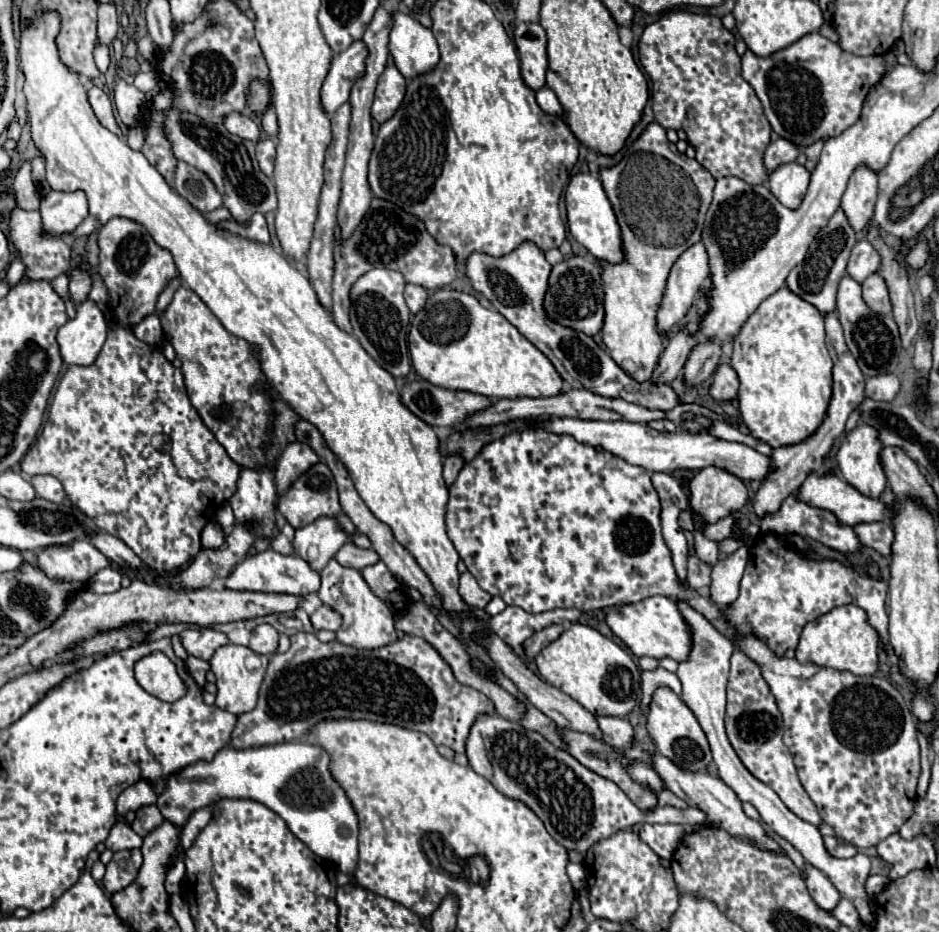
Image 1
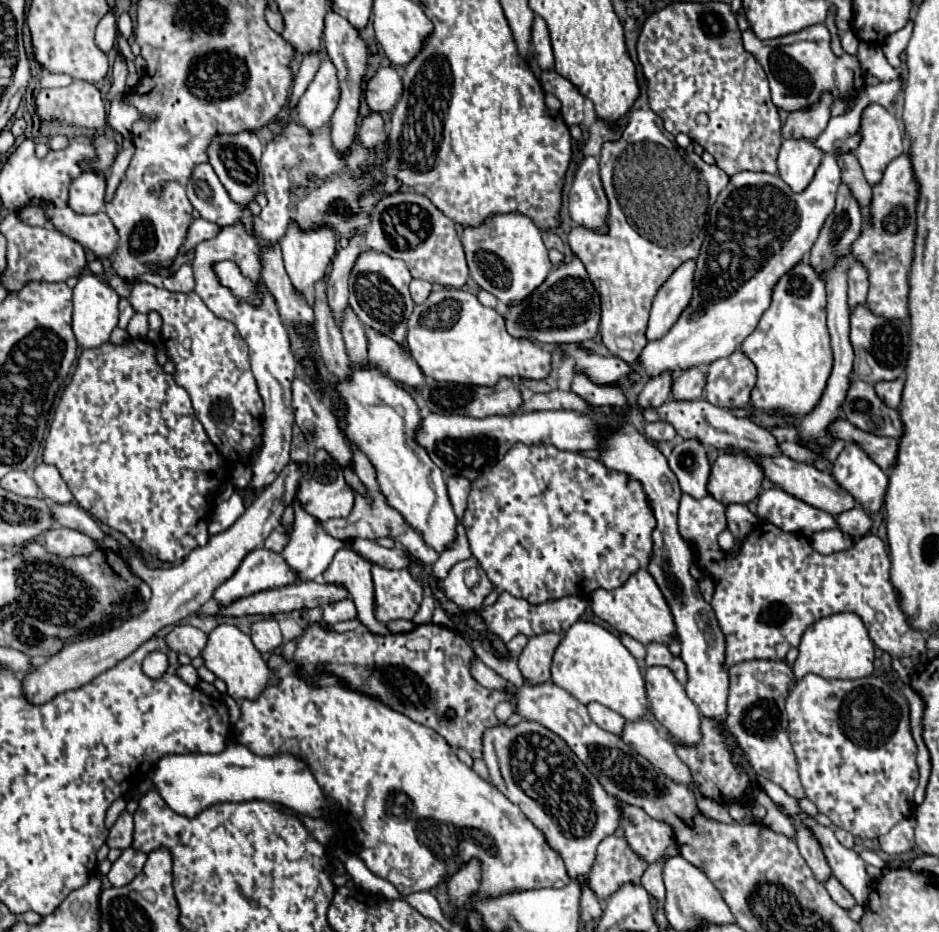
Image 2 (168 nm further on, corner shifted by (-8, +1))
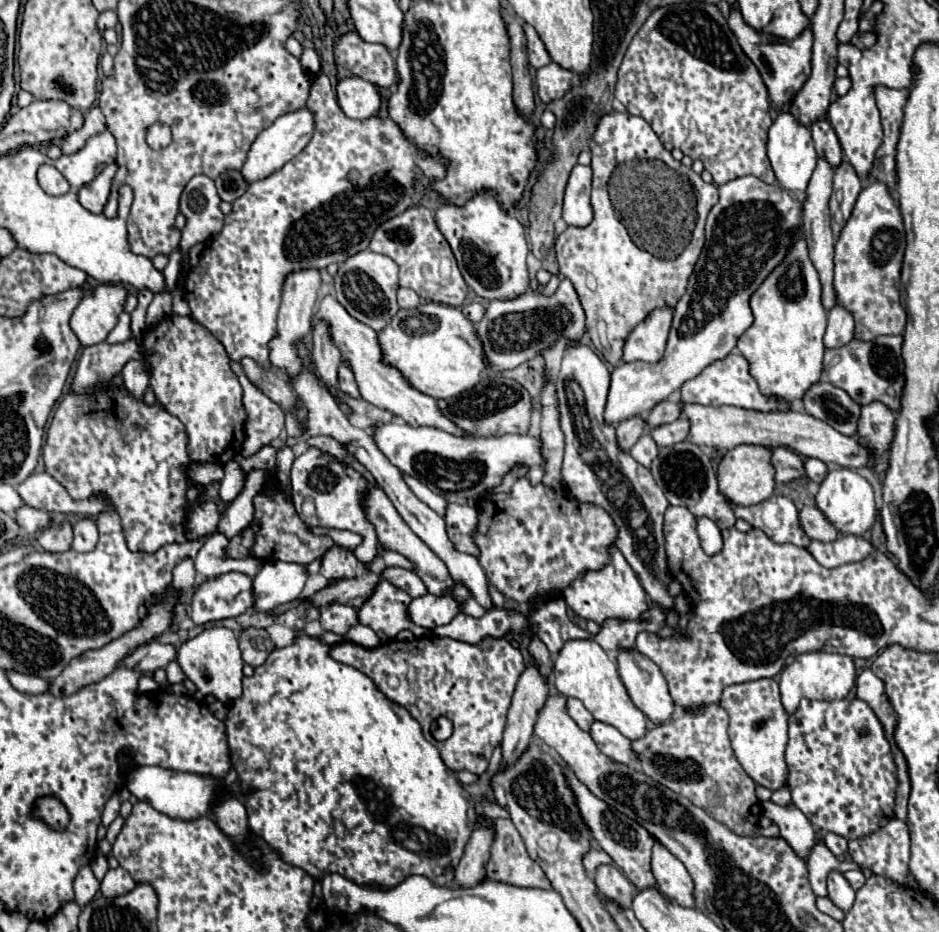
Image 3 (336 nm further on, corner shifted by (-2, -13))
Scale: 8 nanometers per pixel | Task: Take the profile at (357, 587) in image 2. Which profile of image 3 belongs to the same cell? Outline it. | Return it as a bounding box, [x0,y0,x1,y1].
[321,546,359,580]

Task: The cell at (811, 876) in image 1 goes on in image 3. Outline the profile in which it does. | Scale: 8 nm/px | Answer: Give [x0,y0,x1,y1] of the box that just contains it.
[763,800,815,860]

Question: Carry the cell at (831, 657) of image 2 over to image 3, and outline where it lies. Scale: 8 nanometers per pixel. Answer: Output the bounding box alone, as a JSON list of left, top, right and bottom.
[779,652,855,714]

